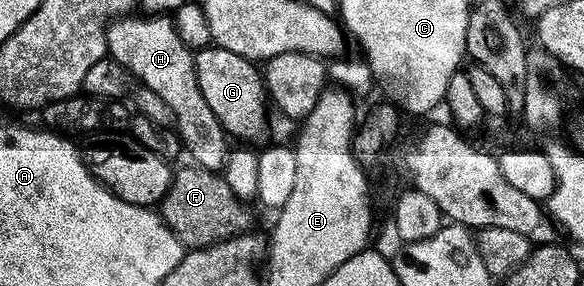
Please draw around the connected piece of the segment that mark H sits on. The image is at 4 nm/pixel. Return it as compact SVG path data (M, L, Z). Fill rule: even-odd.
M118 17L106 28L106 49L109 58L119 62L130 71L141 86L160 95L165 104L172 107L173 126L182 141L185 154L191 155L199 167L221 172L226 166L228 136L217 120L216 114L208 107L203 93L197 85L194 72L194 56L191 48L186 48L184 40L178 36L170 17Z

